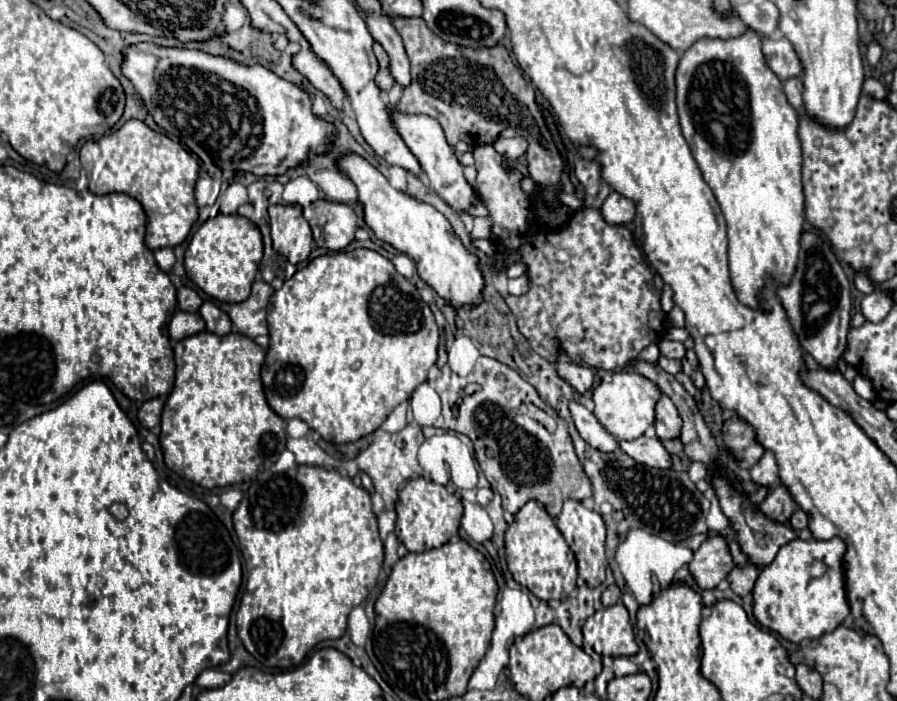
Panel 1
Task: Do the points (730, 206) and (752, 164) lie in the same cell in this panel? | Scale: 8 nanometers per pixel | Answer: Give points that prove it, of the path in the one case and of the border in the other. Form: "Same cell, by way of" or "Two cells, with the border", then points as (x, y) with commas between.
Same cell, by way of (727, 202), (737, 191)

